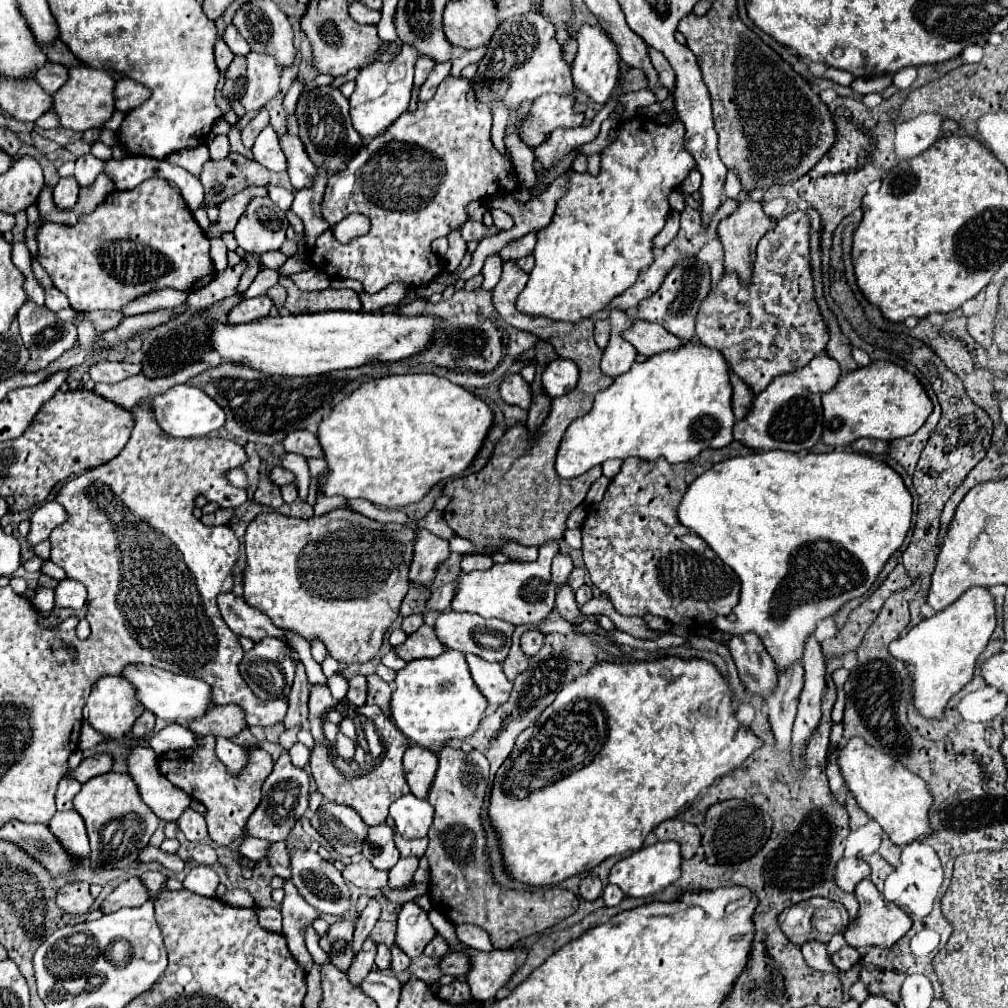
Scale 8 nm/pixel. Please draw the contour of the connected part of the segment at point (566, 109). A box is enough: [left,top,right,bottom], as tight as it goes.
[521,93,583,147]

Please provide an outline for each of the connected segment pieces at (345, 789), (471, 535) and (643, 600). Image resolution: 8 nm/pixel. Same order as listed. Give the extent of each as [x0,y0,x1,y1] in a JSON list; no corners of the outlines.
[[309,701,409,825],[442,319,611,551],[581,441,753,627]]

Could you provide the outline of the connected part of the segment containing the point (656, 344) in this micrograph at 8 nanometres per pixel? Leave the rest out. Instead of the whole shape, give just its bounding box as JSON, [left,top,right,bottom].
[623,319,683,357]

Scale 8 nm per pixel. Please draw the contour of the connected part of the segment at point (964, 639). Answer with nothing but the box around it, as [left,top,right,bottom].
[889,587,995,719]

